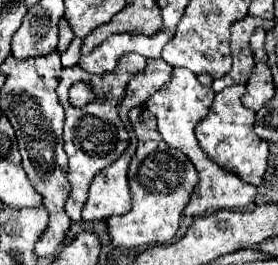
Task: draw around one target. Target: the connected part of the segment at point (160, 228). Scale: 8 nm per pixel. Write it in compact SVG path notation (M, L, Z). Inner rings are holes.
M135 107L129 111L129 121L137 135L137 151L129 165L129 187L131 187L131 199L133 207L129 213L119 217L109 217L107 233L111 237L113 247L117 249L135 249L135 247L147 247L151 243L169 243L177 229L179 219L183 217L183 209L189 201L189 195L197 183L195 167L189 163L189 159L181 151L173 151L171 147L163 143L155 117L145 107Z

